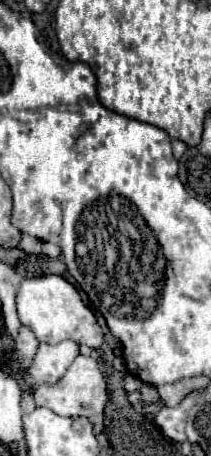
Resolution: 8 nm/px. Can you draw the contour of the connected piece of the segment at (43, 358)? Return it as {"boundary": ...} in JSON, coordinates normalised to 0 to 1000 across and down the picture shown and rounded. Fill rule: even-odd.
{"boundary":[[[341,746],[256,759],[190,754],[161,785],[161,807],[142,807],[142,842],[256,842],[256,833],[284,833],[303,825],[313,807],[351,794],[370,776],[370,754],[351,754]]]}

